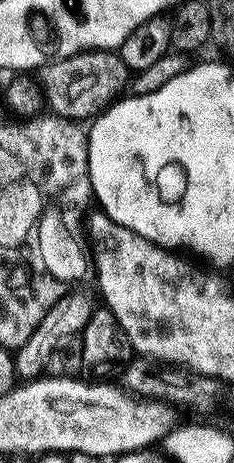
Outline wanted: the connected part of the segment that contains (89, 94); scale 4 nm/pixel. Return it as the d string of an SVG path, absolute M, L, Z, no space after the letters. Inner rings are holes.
M91 49L89 53L77 53L45 66L40 73L40 84L49 112L71 119L93 119L107 105L119 100L131 77L132 70L124 64L117 52Z

